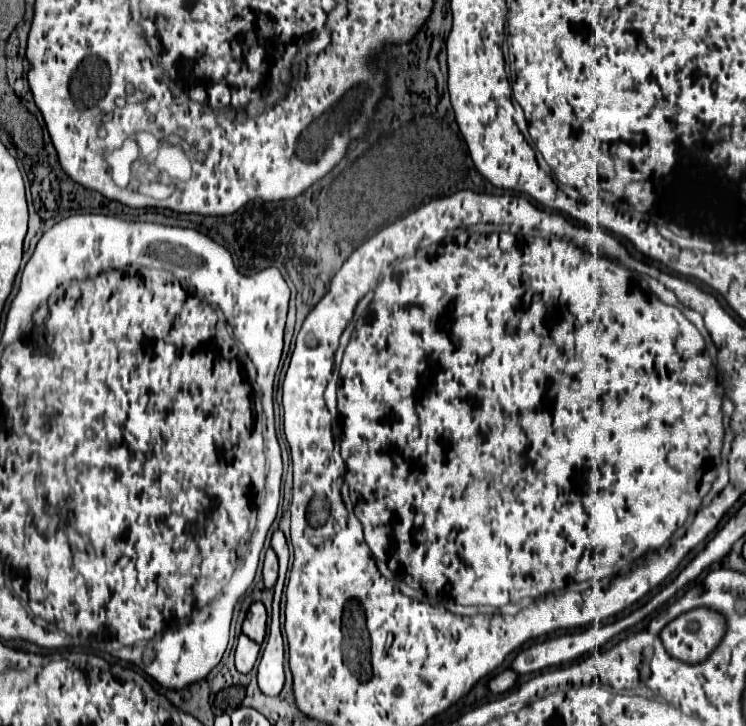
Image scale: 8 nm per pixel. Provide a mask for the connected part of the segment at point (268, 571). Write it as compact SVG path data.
M273 548L267 550L263 564L265 564L263 566L263 582L265 582L265 588L273 588L273 584L277 582L277 556L275 556Z

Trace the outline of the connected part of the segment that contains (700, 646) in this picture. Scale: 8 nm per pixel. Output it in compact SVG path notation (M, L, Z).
M711 610L687 612L665 626L661 640L667 652L683 662L705 660L725 634L725 620Z

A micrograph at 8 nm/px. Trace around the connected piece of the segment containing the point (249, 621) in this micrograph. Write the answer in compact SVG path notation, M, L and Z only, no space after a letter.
M253 602L243 620L243 634L247 634L253 642L261 644L265 638L265 624L267 624L265 606L261 602Z

